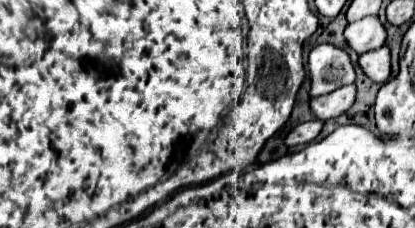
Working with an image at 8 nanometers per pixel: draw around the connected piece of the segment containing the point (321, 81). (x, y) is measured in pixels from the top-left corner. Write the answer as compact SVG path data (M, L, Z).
M330 43L316 45L310 51L308 67L312 75L312 89L310 89L312 97L328 95L338 87L356 81L356 71L348 51Z

